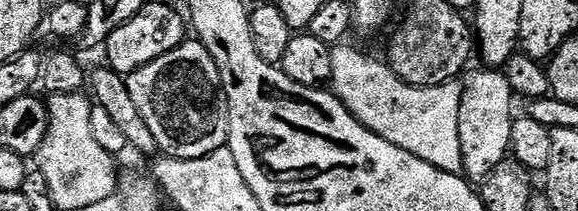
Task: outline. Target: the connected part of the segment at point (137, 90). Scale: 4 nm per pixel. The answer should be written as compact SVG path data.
M188 40L173 48L173 52L165 52L165 56L145 64L145 68L126 75L125 81L129 96L133 96L133 104L137 104L137 112L145 124L149 124L155 145L160 151L163 150L164 155L172 158L208 158L213 152L226 147L229 104L221 84L221 72L217 72L213 56L209 56L207 49L197 40Z

